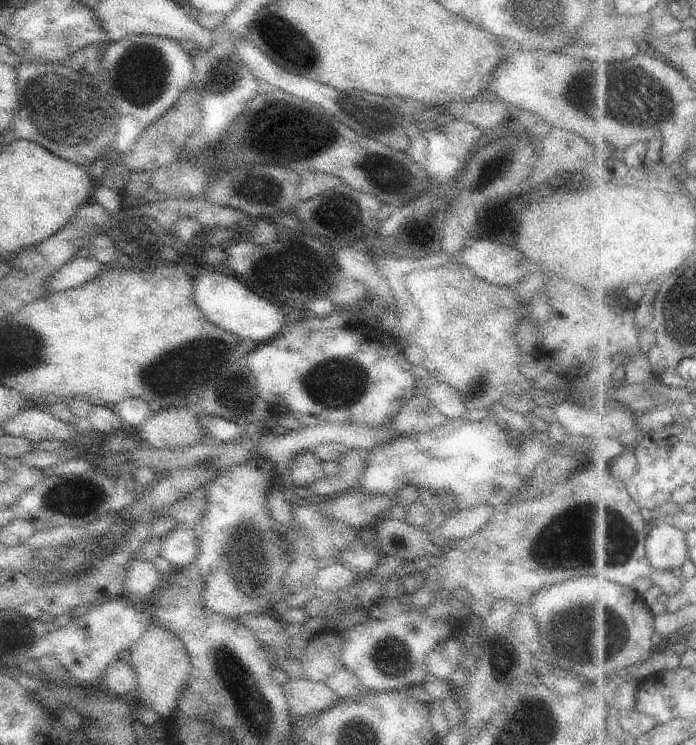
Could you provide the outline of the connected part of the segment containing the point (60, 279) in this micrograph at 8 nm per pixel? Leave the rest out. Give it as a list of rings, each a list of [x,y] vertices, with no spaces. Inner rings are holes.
[[[74,258],[48,280],[48,292],[66,291],[97,278],[104,267],[96,258]]]

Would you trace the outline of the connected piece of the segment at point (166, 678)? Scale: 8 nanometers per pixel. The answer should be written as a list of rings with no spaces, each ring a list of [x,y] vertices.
[[[156,623],[146,630],[140,640],[128,651],[131,659],[128,661],[137,678],[137,699],[145,708],[150,707],[162,718],[172,716],[180,698],[184,685],[191,674],[192,663],[190,655],[178,636],[172,634],[165,626]]]

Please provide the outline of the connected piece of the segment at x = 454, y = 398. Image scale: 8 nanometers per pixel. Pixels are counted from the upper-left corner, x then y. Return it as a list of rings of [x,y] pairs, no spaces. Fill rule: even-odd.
[[[433,382],[428,387],[427,395],[437,410],[446,418],[466,418],[468,416],[462,396],[450,384]]]

